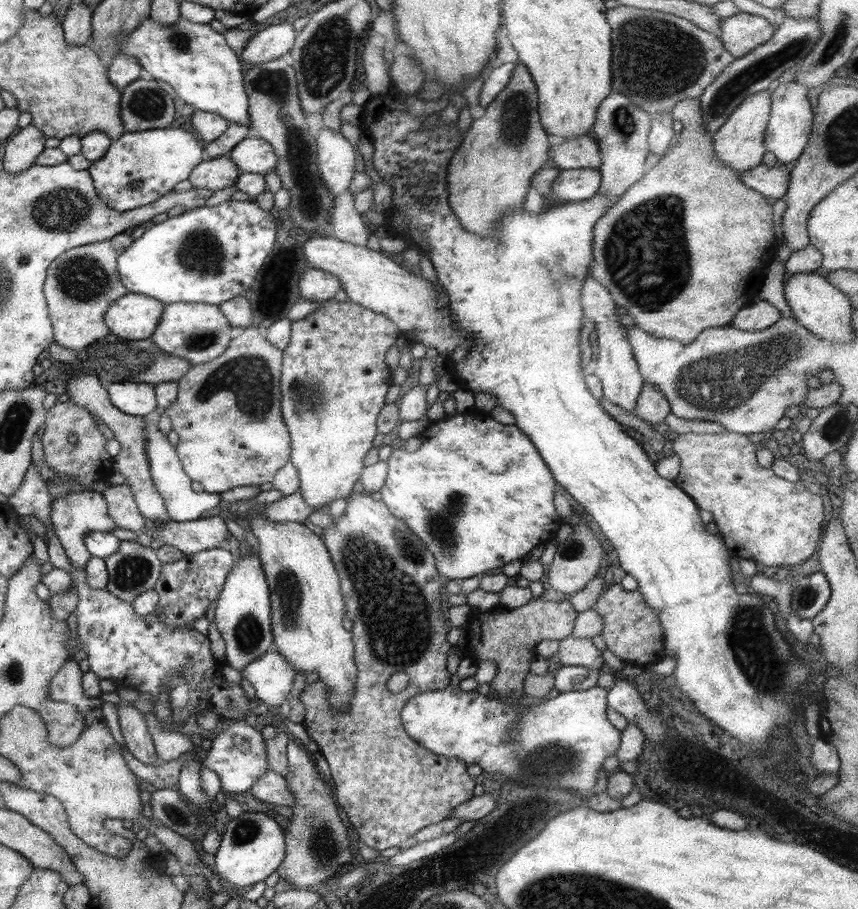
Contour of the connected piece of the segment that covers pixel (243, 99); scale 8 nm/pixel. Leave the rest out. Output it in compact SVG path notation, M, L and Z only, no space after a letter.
M180 15L171 25L158 24L152 17L146 17L119 42L119 54L133 56L143 68L144 74L157 81L164 81L174 89L175 94L185 103L202 112L222 116L229 123L238 123L251 128L249 101L245 92L242 64L238 53L228 46L223 34L212 30L209 24L198 24Z

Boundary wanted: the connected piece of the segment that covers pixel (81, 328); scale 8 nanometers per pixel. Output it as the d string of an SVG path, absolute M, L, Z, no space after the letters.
M125 232L113 236L110 240L71 248L52 261L43 291L54 340L57 343L82 356L89 344L111 333L104 322L105 312L116 299L129 293L121 283L117 271L117 258L132 241L130 234Z

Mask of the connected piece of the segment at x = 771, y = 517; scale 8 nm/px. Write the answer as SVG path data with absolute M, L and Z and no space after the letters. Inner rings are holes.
M727 432L720 434L697 434L697 433L683 433L679 437L674 439L671 444L671 449L676 453L681 460L681 467L679 475L674 479L674 484L678 488L681 488L684 492L688 493L688 496L692 497L692 500L696 503L699 510L708 510L712 514L713 522L716 523L719 533L730 551L734 553L735 556L742 557L745 560L752 560L754 563L762 562L766 566L780 566L784 564L790 566L792 564L798 564L798 562L804 562L808 560L810 556L813 556L820 542L820 534L822 534L822 522L824 522L824 506L822 505L822 498L819 492L812 493L808 491L804 485L800 482L790 482L789 480L784 480L780 478L772 468L762 467L756 460L756 446L754 443L748 440L747 435L738 434L736 432Z

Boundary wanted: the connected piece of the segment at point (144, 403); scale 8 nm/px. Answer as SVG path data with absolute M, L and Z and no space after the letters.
M111 383L107 388L110 402L130 416L153 416L157 407L154 385L148 383Z

